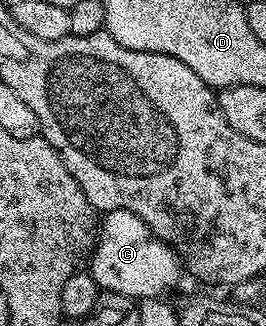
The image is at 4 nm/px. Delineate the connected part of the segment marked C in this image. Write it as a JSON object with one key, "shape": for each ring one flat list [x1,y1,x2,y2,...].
{"shape":[[110,210,98,226,96,245,90,255,90,273,101,291,121,294,133,300,160,298,179,280,182,263,166,243,155,238,134,212]]}

